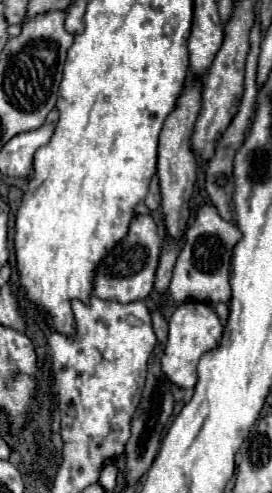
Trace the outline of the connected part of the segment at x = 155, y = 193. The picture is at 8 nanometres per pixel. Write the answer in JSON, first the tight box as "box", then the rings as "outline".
{"box":[145,178,159,210],"outline":[[[153,178],[151,180],[151,188],[149,188],[149,194],[147,194],[147,198],[145,198],[145,204],[151,208],[151,210],[157,210],[157,206],[159,206],[159,184],[157,184],[157,178]]]}

